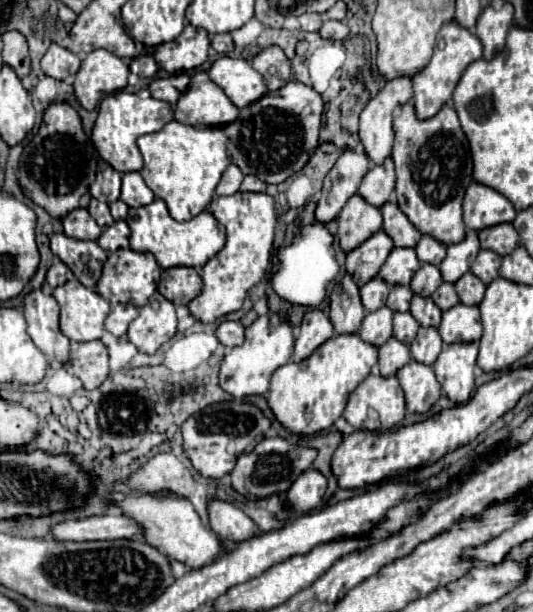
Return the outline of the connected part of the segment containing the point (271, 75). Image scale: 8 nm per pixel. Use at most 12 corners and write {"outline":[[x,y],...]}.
{"outline":[[279,47],[255,55],[253,67],[269,91],[293,79],[289,59]]}

